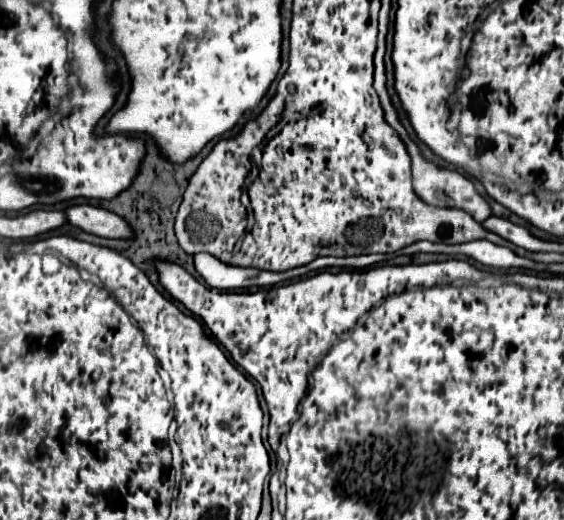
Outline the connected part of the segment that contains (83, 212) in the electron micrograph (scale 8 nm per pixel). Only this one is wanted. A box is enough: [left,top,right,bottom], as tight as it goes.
[67,205,133,239]

